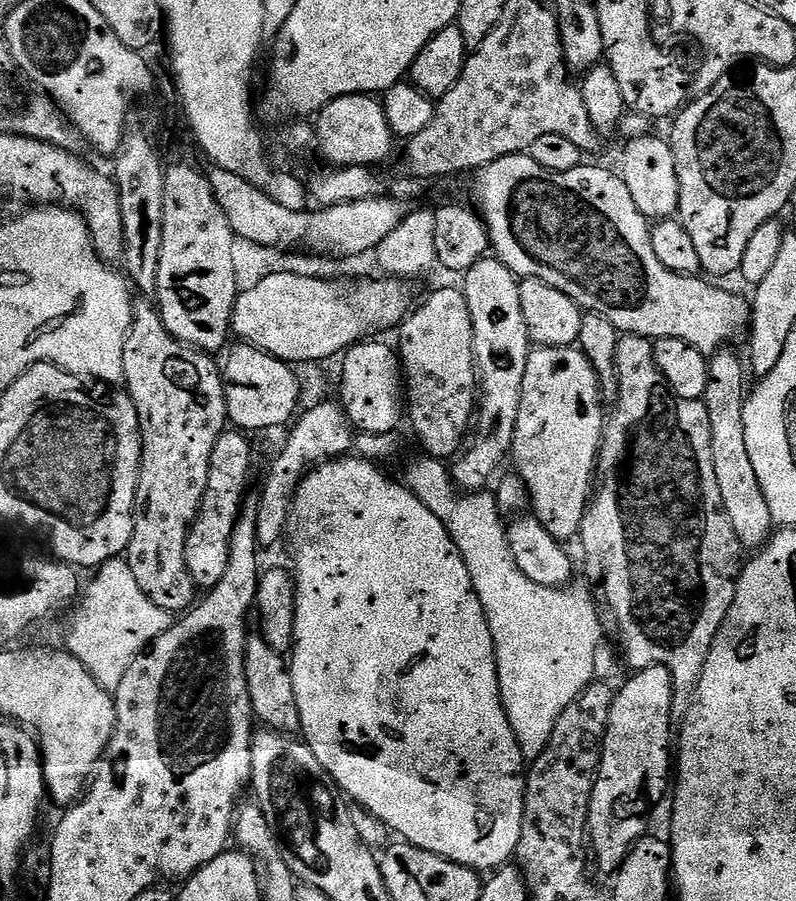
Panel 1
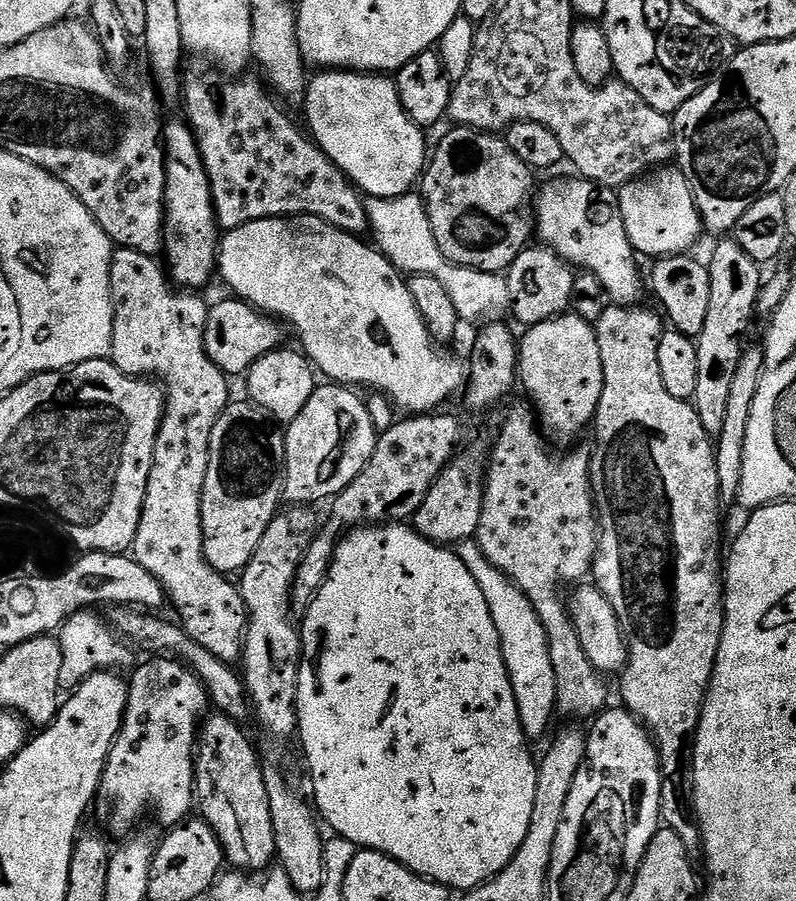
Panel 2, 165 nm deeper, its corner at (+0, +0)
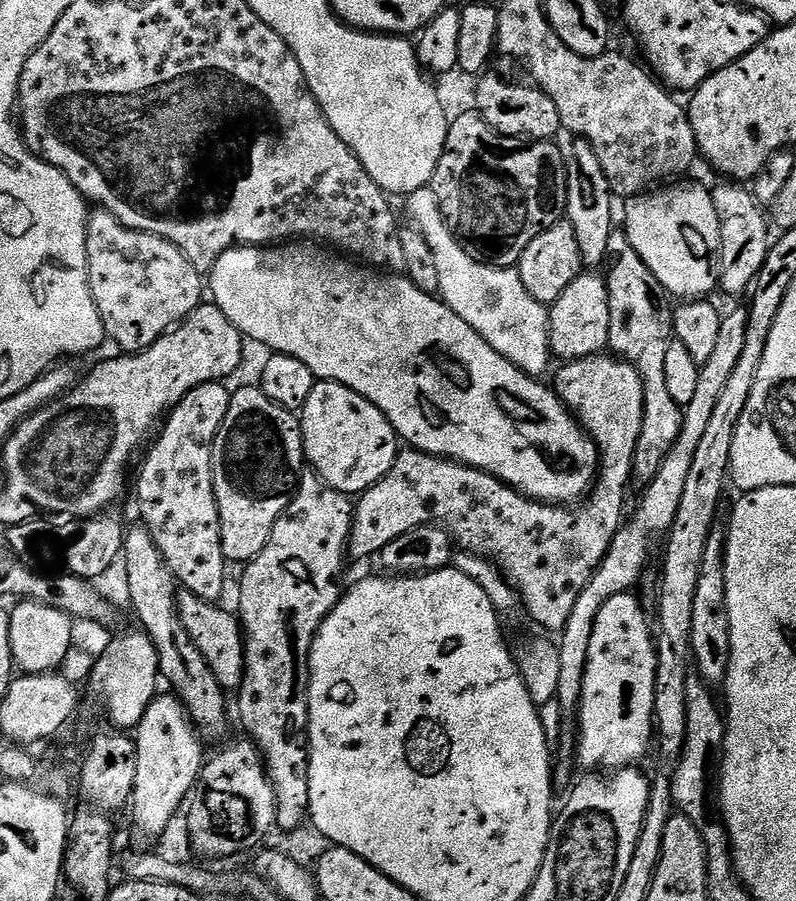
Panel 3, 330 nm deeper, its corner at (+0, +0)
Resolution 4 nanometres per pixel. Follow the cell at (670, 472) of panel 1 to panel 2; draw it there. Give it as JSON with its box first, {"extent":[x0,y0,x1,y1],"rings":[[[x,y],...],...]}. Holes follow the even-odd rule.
{"extent":[592,306,724,858],"rings":[[[609,306],[600,320],[595,321],[596,337],[602,354],[602,370],[604,371],[604,389],[600,405],[596,411],[594,429],[596,428],[596,452],[592,458],[592,495],[596,497],[596,511],[600,526],[600,545],[596,547],[594,565],[594,584],[602,595],[614,606],[614,614],[618,614],[620,628],[624,639],[628,642],[628,667],[624,669],[620,679],[620,696],[623,707],[627,708],[656,741],[656,752],[660,755],[660,777],[662,778],[662,794],[660,795],[660,818],[663,827],[674,830],[682,843],[686,845],[689,856],[696,858],[701,855],[704,839],[700,833],[700,821],[696,819],[696,803],[692,797],[692,761],[690,753],[694,743],[696,727],[700,724],[704,699],[714,674],[714,666],[718,658],[718,650],[724,633],[724,586],[722,583],[722,552],[720,556],[720,487],[718,486],[718,466],[713,437],[709,436],[706,426],[702,426],[702,418],[698,418],[695,407],[689,401],[674,398],[670,390],[666,390],[666,382],[662,382],[662,369],[659,366],[660,339],[664,337],[666,324],[659,315],[655,316],[645,306]]]}

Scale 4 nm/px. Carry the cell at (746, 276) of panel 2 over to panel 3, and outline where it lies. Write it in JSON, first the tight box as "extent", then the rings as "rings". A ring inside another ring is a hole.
{"extent":[711,182,770,296],"rings":[[[720,182],[717,188],[711,189],[712,205],[718,214],[718,222],[720,223],[720,258],[718,261],[718,284],[728,296],[740,296],[749,291],[753,287],[754,281],[758,273],[762,270],[762,266],[768,257],[768,249],[770,247],[770,235],[768,236],[768,228],[770,229],[770,220],[766,215],[765,209],[756,201],[755,196],[747,187],[741,186],[736,182]]]}

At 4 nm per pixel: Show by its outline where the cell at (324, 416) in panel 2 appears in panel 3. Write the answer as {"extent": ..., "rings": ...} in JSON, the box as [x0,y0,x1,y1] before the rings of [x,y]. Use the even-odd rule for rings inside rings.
{"extent":[299,380,398,494],"rings":[[[317,380],[299,413],[304,458],[325,484],[345,494],[359,494],[374,486],[394,466],[398,437],[394,426],[362,394],[333,380]]]}

